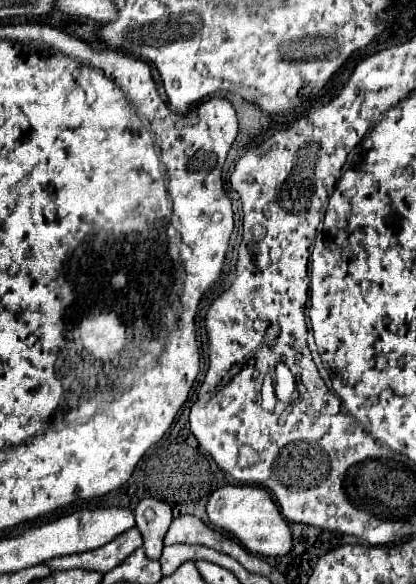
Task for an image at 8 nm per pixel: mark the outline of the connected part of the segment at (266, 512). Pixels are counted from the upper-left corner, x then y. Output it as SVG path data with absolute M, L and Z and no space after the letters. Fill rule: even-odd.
M223 486L211 494L211 498L207 502L207 516L209 516L211 524L237 536L237 540L241 540L241 544L253 554L283 556L293 546L291 530L265 488Z

